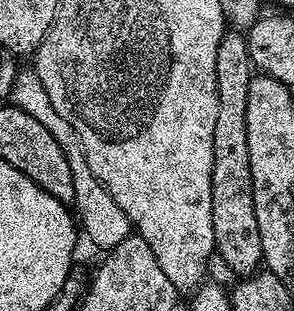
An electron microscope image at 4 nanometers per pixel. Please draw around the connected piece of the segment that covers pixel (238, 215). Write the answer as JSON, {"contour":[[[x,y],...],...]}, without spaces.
{"contour":[[[227,30],[220,38],[220,46],[216,50],[216,131],[212,134],[212,230],[214,231],[214,251],[235,272],[235,277],[245,278],[254,275],[263,267],[262,243],[260,242],[260,225],[256,222],[256,206],[254,205],[254,191],[252,190],[252,162],[248,162],[248,128],[246,126],[246,103],[248,102],[248,86],[252,79],[252,65],[250,62],[250,48],[246,45],[246,36],[238,30]]]}

